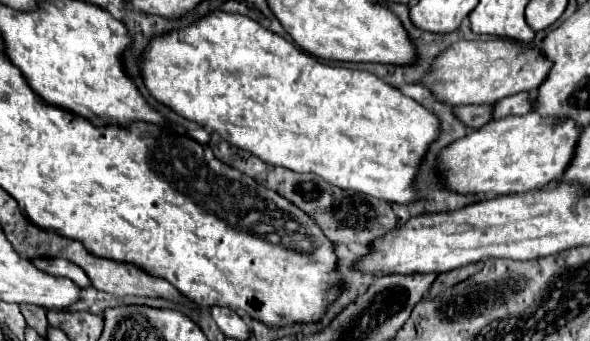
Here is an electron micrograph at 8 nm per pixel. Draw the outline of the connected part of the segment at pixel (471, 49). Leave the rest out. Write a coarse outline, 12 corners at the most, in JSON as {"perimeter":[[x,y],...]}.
{"perimeter":[[460,40],[420,80],[446,106],[536,90],[536,46]]}

